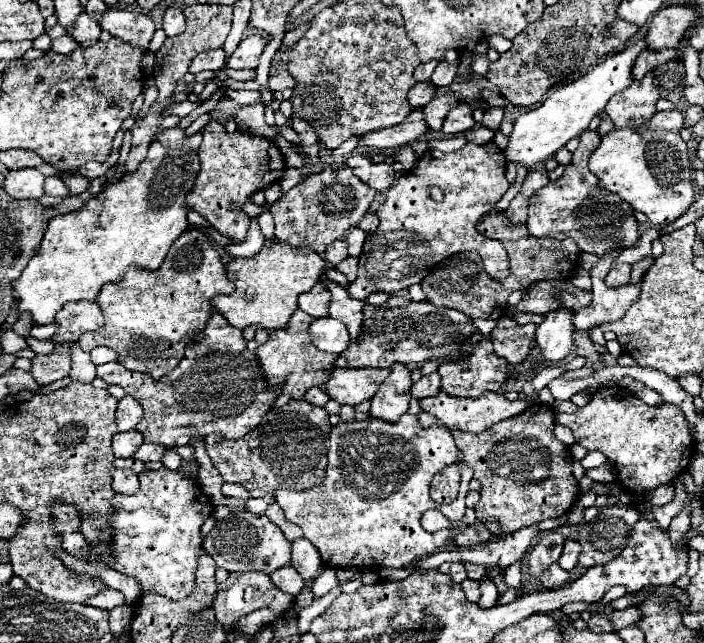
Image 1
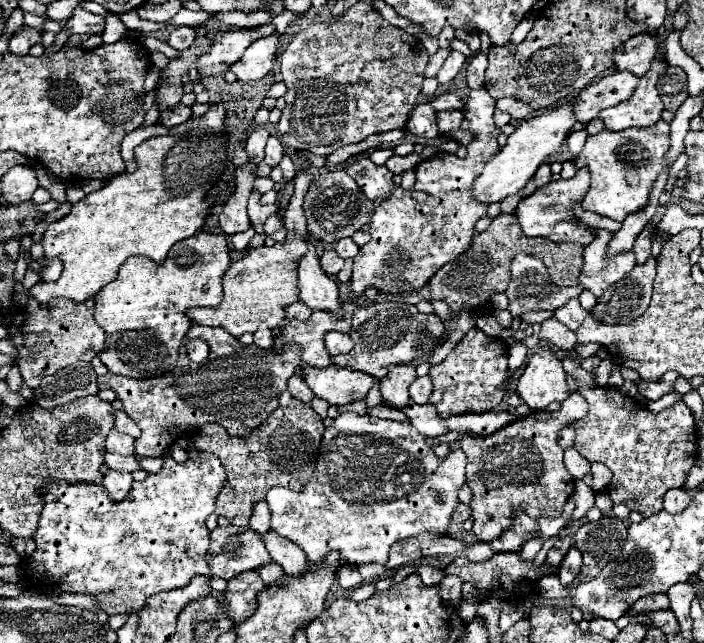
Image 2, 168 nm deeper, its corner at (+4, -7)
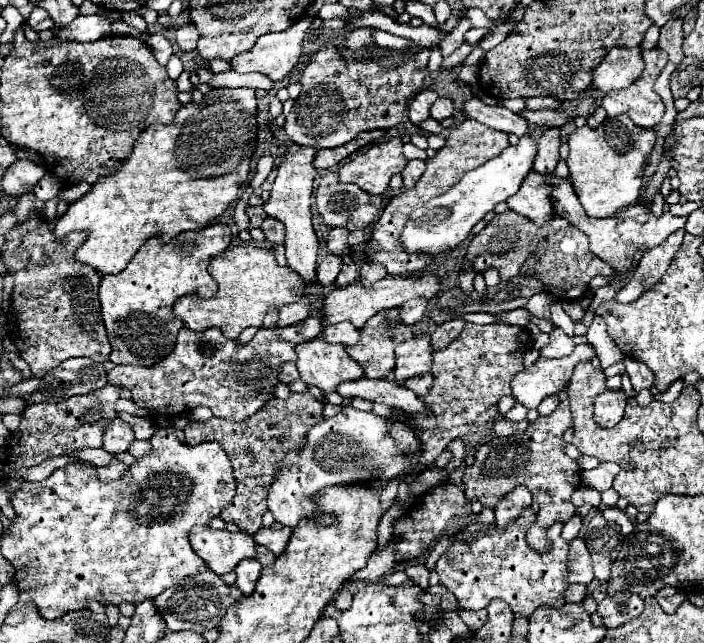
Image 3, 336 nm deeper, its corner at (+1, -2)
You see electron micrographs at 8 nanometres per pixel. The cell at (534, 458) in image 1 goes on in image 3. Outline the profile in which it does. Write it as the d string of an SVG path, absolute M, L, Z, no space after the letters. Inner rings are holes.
M564 399L550 415L538 415L538 419L530 423L524 435L498 437L490 443L476 447L474 463L464 469L462 477L466 499L478 499L482 505L488 507L496 507L498 499L502 499L502 495L506 495L506 491L512 491L516 485L526 485L540 501L536 521L528 530L526 540L532 549L540 553L550 547L546 529L552 527L556 521L568 521L576 513L570 495L580 487L580 467L564 453L562 433L568 427L572 427L572 413L568 401Z

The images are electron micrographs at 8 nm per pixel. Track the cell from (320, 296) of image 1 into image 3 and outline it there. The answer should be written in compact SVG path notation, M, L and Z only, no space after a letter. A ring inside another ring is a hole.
M300 299L296 303L290 303L290 305L282 305L280 307L280 317L278 317L278 327L288 327L288 325L296 325L300 323L302 319L306 319L310 315L310 303L308 299Z

